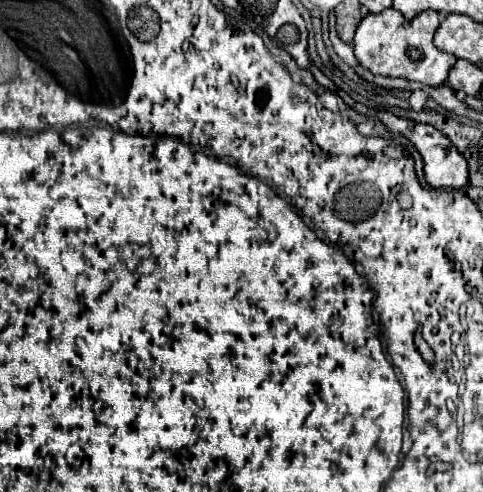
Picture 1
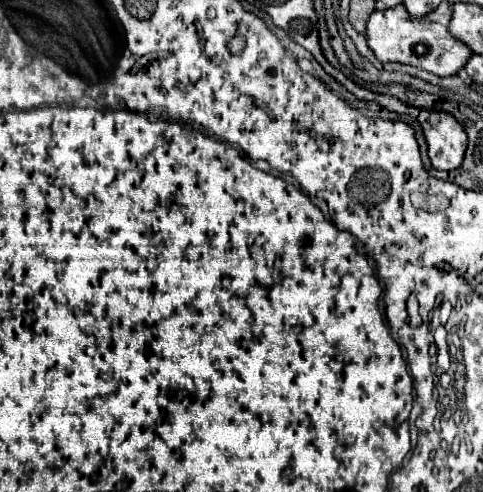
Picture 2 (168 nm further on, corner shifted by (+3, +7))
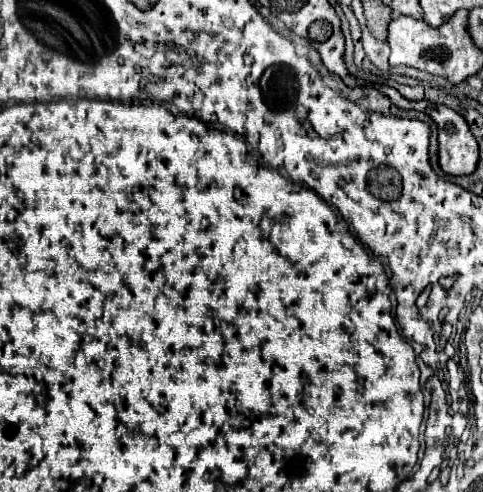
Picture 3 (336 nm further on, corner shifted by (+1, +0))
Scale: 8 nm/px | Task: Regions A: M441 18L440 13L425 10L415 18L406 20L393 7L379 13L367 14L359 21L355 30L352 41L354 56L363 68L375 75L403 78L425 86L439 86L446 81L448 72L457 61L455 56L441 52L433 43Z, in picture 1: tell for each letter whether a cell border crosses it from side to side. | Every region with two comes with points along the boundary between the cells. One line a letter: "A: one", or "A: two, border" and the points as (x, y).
A: one

